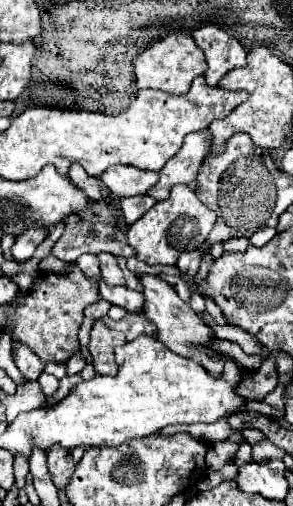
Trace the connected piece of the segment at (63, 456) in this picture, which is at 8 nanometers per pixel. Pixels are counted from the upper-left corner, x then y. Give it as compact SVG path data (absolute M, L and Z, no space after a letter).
M55 446L47 454L47 466L49 466L49 474L57 490L65 490L75 472L75 462L71 458L71 452Z

